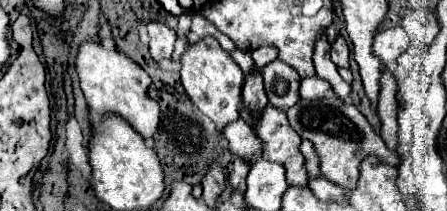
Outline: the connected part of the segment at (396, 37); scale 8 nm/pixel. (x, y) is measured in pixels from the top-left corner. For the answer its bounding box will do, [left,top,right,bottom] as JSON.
[372,26,412,66]

